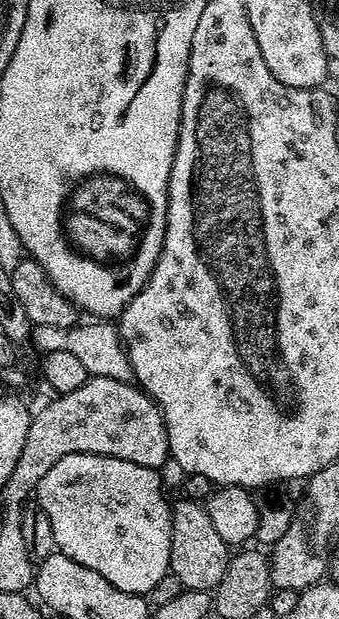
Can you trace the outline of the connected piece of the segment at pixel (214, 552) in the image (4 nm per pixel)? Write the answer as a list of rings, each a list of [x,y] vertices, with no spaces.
[[[174,500],[172,511],[172,550],[170,551],[170,572],[180,578],[183,589],[213,593],[228,570],[232,555],[231,545],[220,538],[212,518],[208,518],[205,503],[194,500]]]

